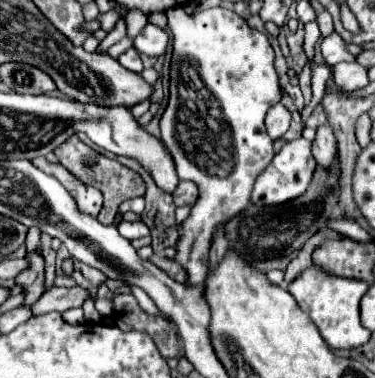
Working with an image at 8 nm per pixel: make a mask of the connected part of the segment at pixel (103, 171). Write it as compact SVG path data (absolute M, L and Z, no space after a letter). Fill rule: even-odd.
M72 135L64 145L60 145L56 151L56 157L60 161L60 165L64 165L76 179L80 179L82 183L86 185L92 185L96 189L102 191L104 195L104 207L98 215L98 221L102 225L112 225L116 221L116 213L118 213L118 207L126 201L126 199L132 199L132 197L140 197L144 195L146 187L144 187L144 181L138 173L134 173L132 169L124 167L122 163L114 161L114 159L108 159L100 153L96 153L94 149L90 149L88 145L84 145L76 135Z

